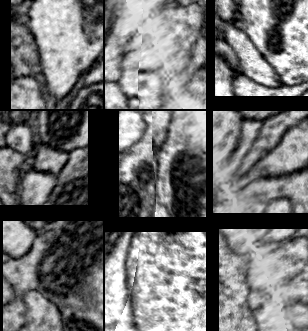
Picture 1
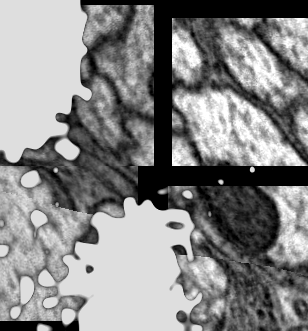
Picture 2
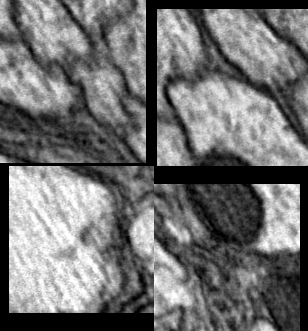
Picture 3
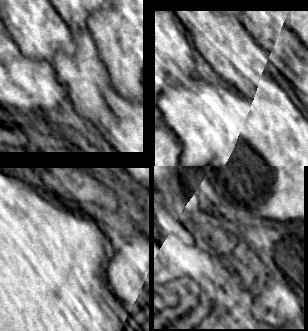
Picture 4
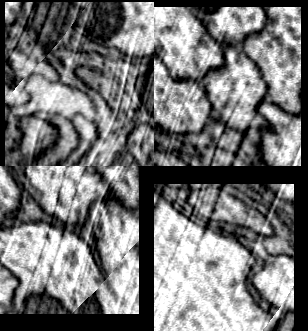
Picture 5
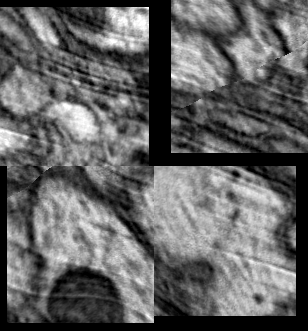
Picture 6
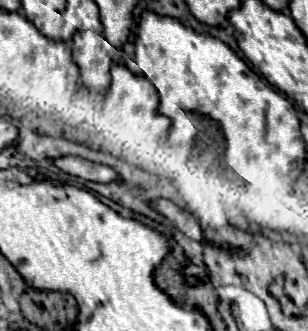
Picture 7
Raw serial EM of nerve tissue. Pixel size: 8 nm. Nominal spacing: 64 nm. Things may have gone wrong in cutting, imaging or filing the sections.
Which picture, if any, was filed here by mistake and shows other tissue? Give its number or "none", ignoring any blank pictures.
1

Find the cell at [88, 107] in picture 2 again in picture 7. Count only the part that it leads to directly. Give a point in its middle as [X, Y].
[97, 47]

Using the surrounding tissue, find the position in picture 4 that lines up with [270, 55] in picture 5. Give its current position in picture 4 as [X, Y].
[110, 29]

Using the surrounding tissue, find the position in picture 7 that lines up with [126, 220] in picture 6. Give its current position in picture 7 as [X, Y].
[239, 56]

